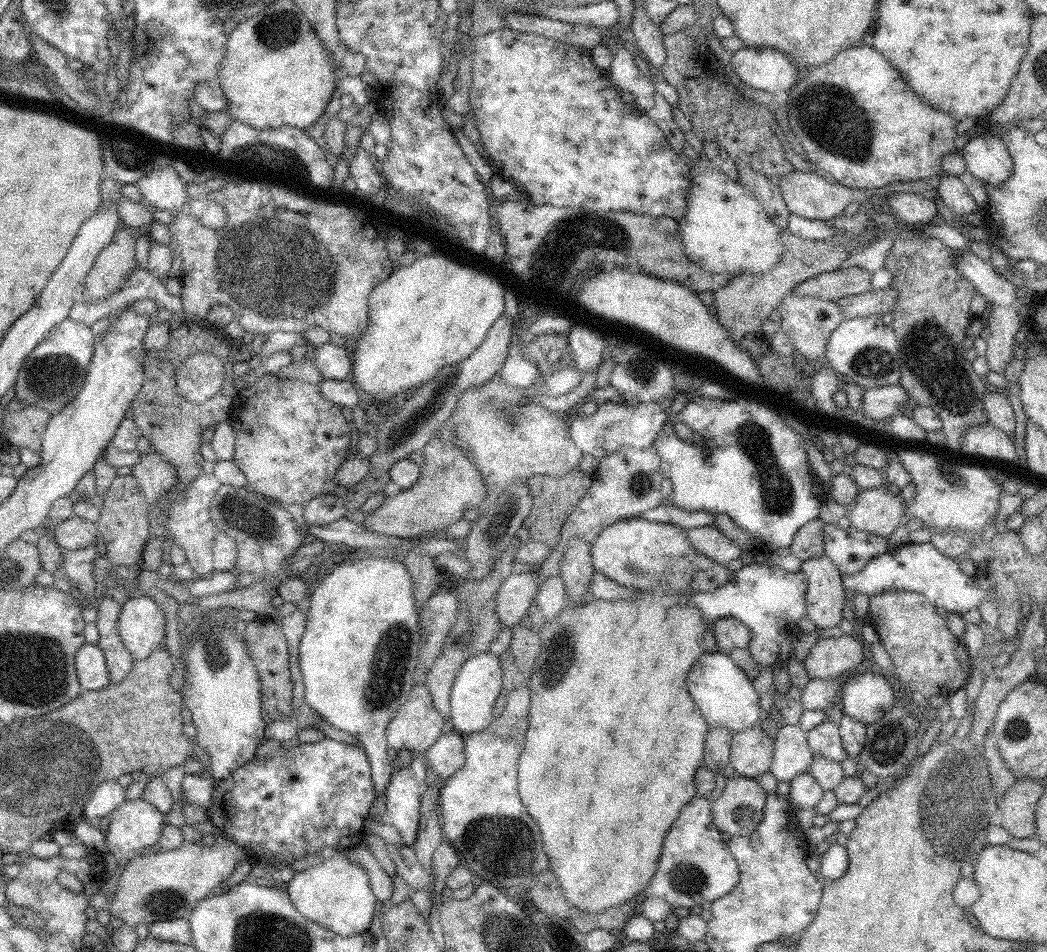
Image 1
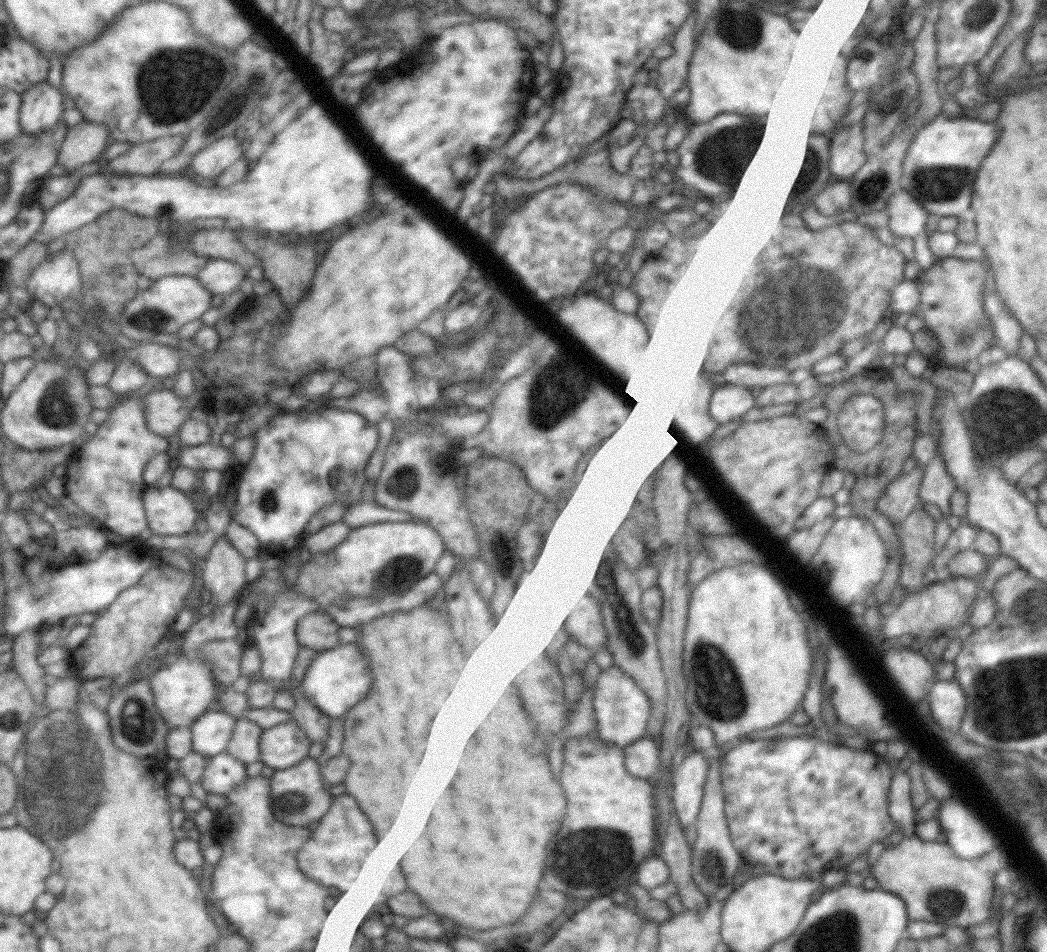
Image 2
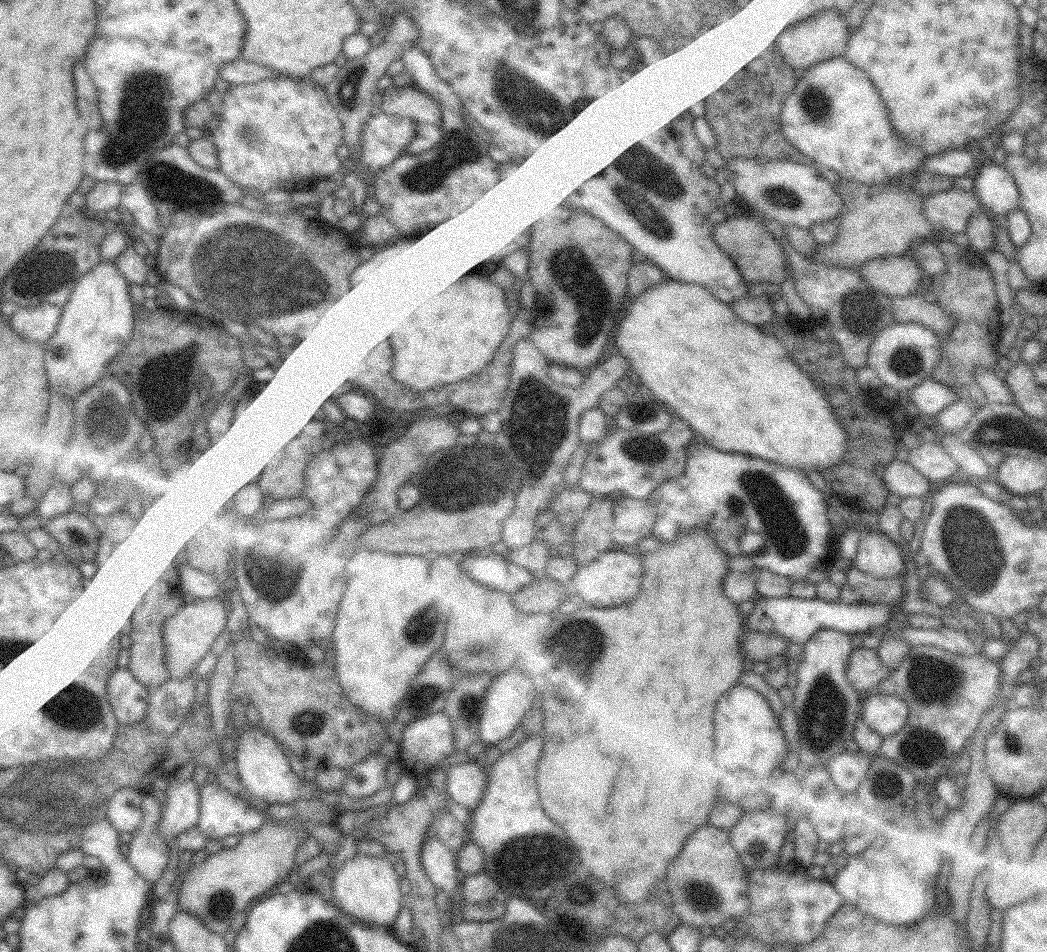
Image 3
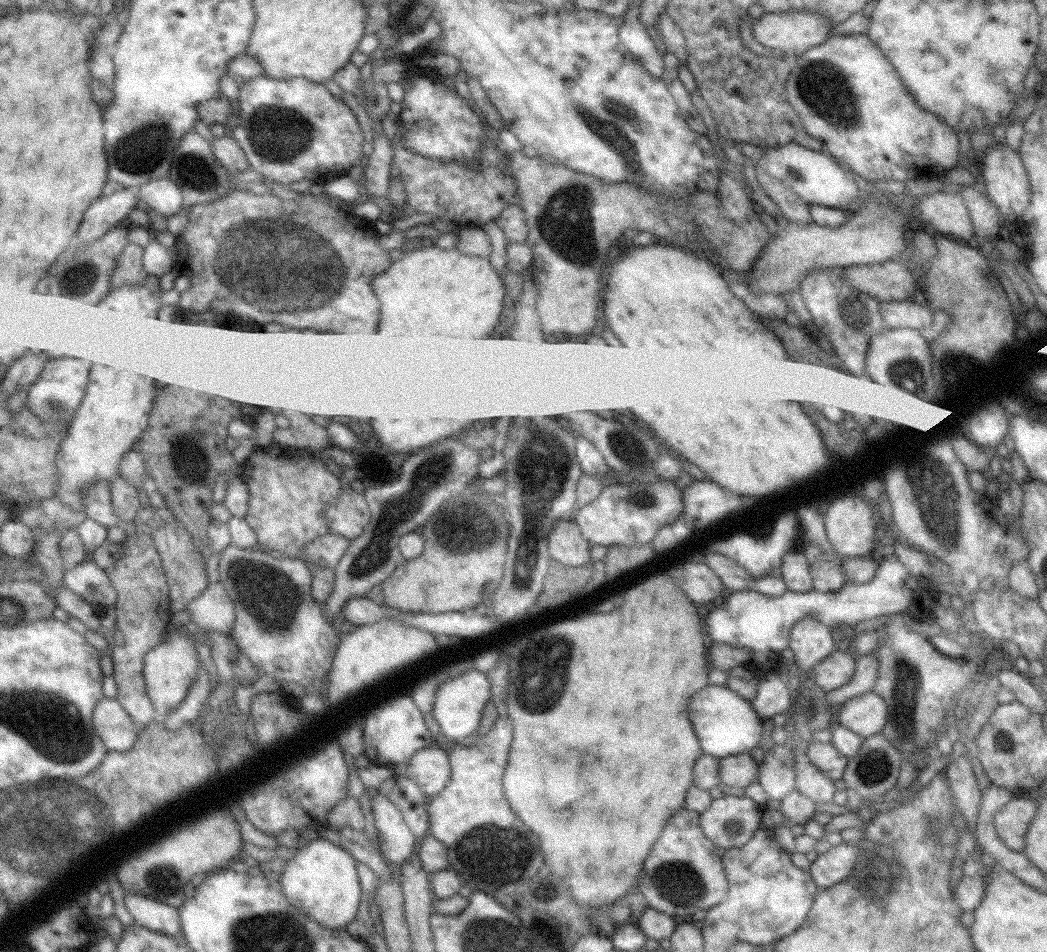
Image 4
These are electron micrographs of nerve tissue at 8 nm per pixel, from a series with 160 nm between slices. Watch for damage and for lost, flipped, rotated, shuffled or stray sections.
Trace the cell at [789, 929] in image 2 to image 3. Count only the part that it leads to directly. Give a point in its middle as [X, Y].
[368, 888]

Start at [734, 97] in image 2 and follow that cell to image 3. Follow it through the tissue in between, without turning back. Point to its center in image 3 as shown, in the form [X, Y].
[296, 22]

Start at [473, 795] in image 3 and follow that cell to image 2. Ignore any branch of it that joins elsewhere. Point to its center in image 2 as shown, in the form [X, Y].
[639, 759]

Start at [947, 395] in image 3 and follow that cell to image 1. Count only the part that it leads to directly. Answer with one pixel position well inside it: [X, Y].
[883, 405]

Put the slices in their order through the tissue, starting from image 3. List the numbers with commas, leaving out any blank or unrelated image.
3, 4, 1, 2

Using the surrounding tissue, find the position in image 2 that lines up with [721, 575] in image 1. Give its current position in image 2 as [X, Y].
[319, 576]

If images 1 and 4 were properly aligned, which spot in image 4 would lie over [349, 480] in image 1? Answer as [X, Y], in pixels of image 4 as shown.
[354, 549]

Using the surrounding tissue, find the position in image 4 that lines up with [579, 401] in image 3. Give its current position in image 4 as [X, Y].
[580, 441]

